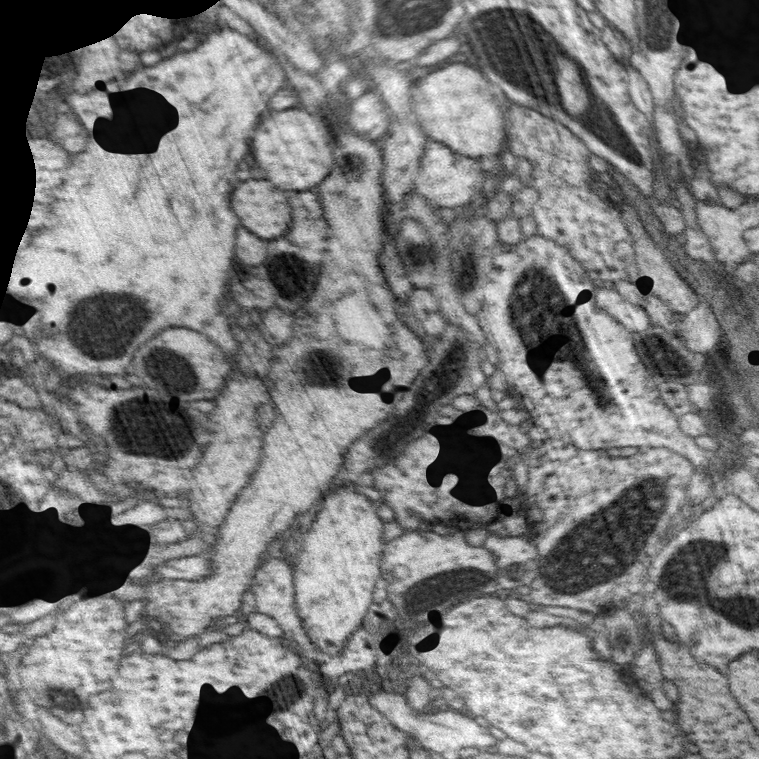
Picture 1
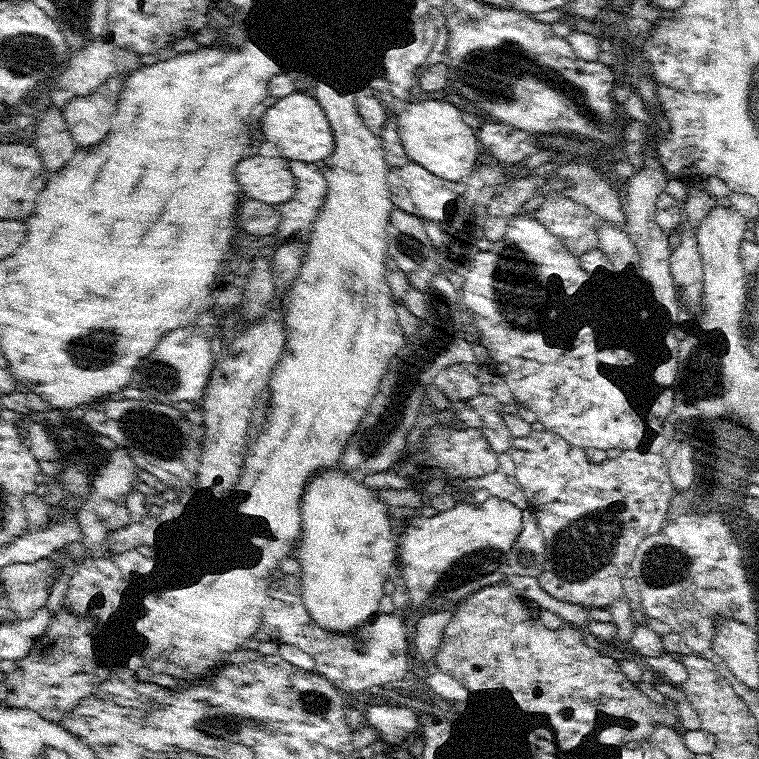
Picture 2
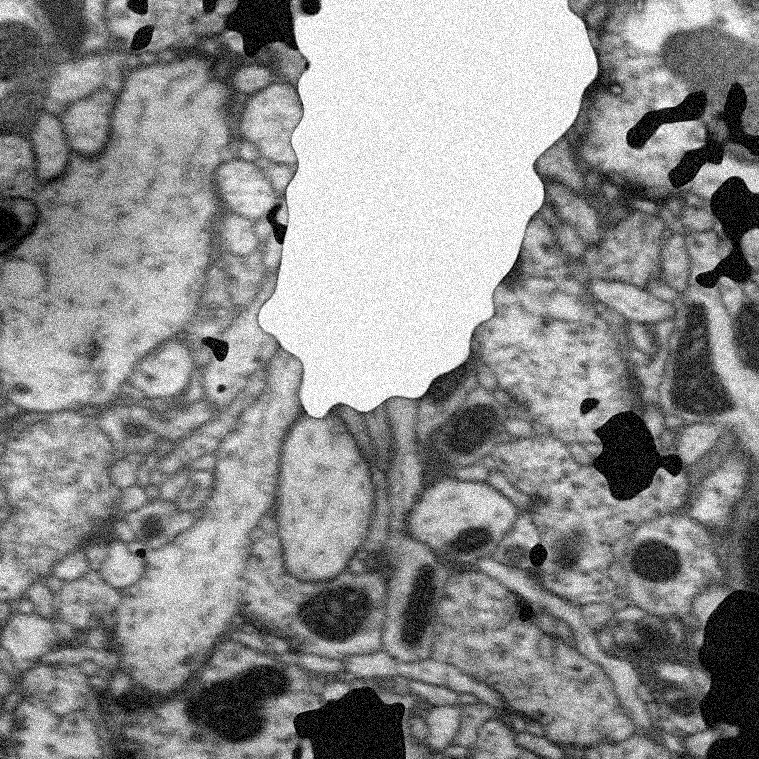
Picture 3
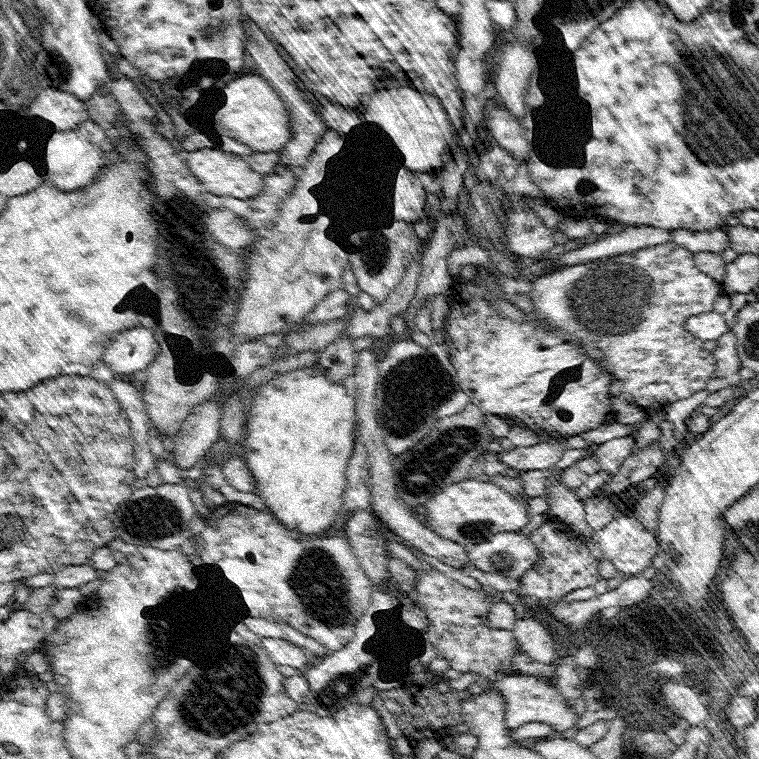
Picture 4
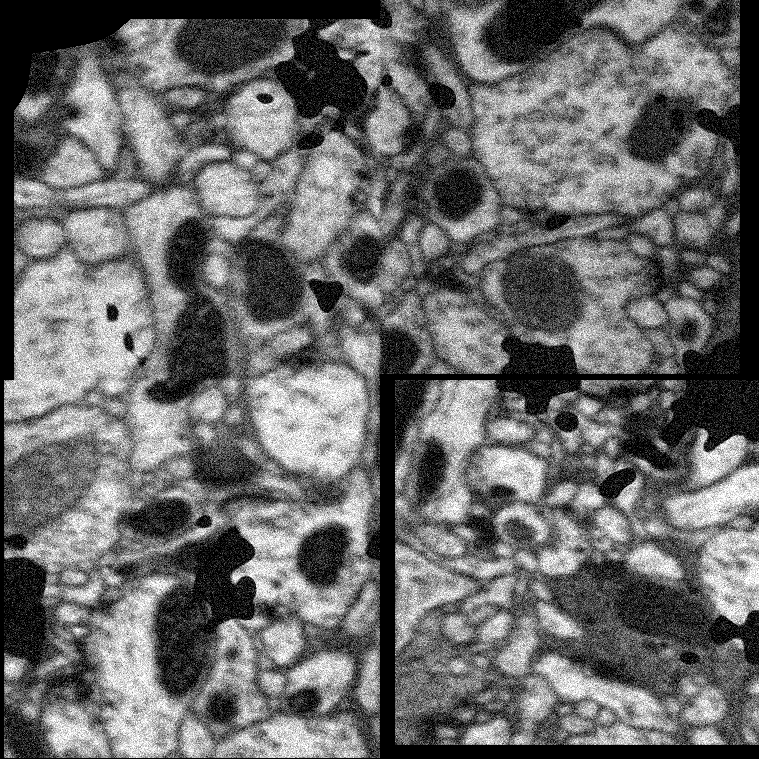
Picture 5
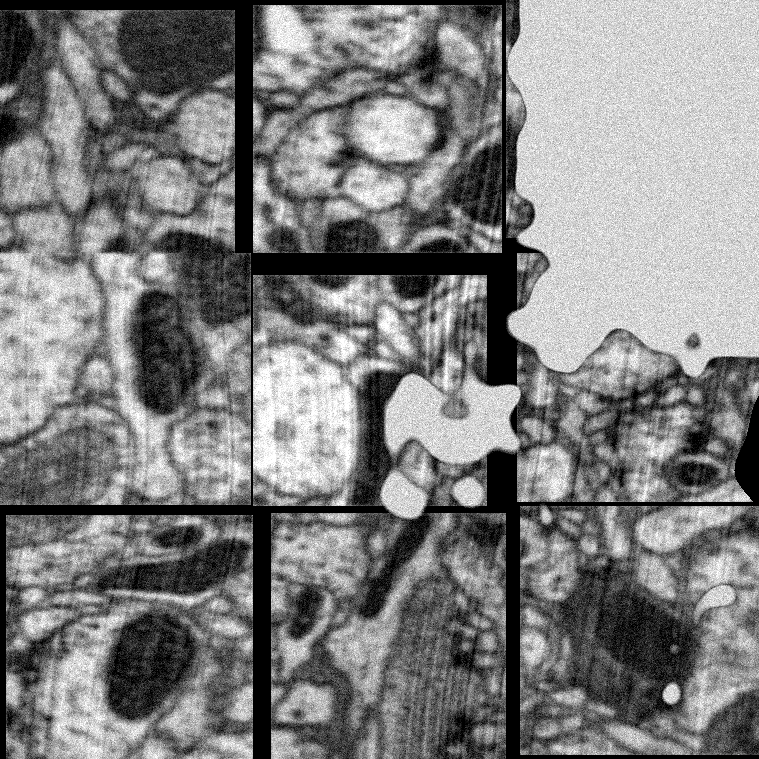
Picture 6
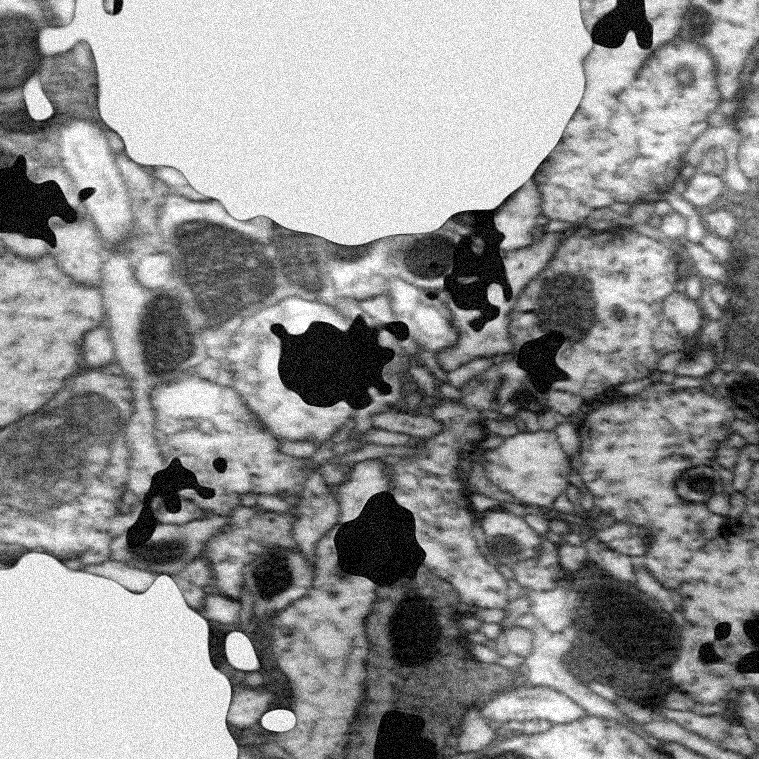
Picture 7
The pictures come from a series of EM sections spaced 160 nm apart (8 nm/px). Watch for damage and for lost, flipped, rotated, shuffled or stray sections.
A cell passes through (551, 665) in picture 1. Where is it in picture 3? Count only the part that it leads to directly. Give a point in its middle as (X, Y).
(484, 630)

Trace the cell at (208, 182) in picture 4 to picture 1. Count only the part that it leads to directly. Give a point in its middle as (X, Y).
(259, 206)

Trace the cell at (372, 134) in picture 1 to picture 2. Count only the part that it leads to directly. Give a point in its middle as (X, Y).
(373, 114)

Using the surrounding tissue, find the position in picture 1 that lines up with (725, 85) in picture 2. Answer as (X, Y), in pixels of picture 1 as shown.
(721, 109)

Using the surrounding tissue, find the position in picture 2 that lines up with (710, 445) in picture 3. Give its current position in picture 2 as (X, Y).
(702, 443)

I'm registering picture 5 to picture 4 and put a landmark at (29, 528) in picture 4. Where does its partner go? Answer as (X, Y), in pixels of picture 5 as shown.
(32, 537)

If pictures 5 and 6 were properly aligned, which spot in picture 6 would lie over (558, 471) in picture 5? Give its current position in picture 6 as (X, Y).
(564, 482)

